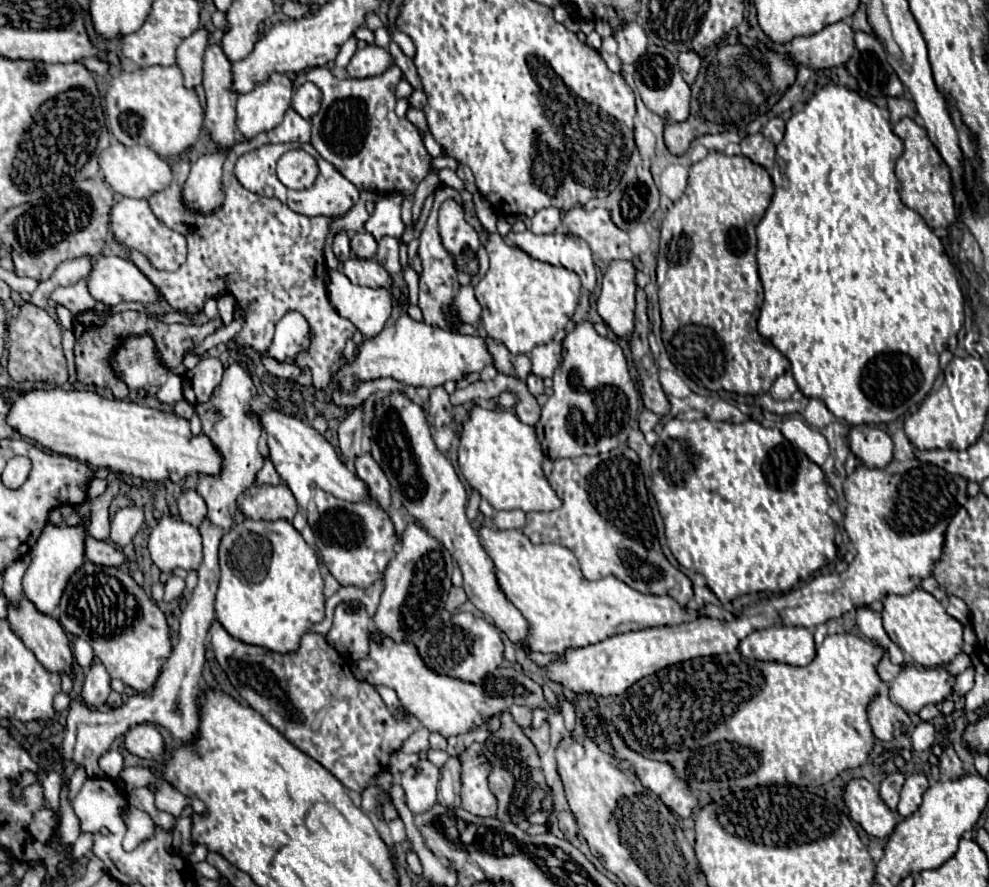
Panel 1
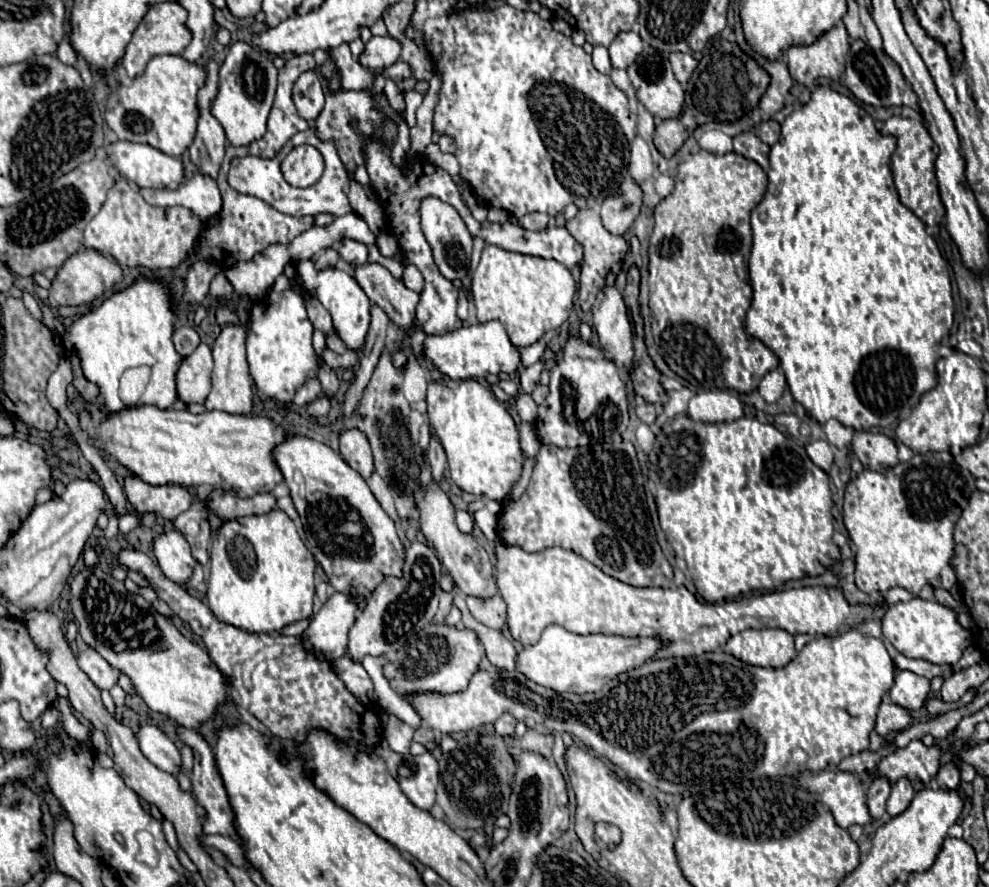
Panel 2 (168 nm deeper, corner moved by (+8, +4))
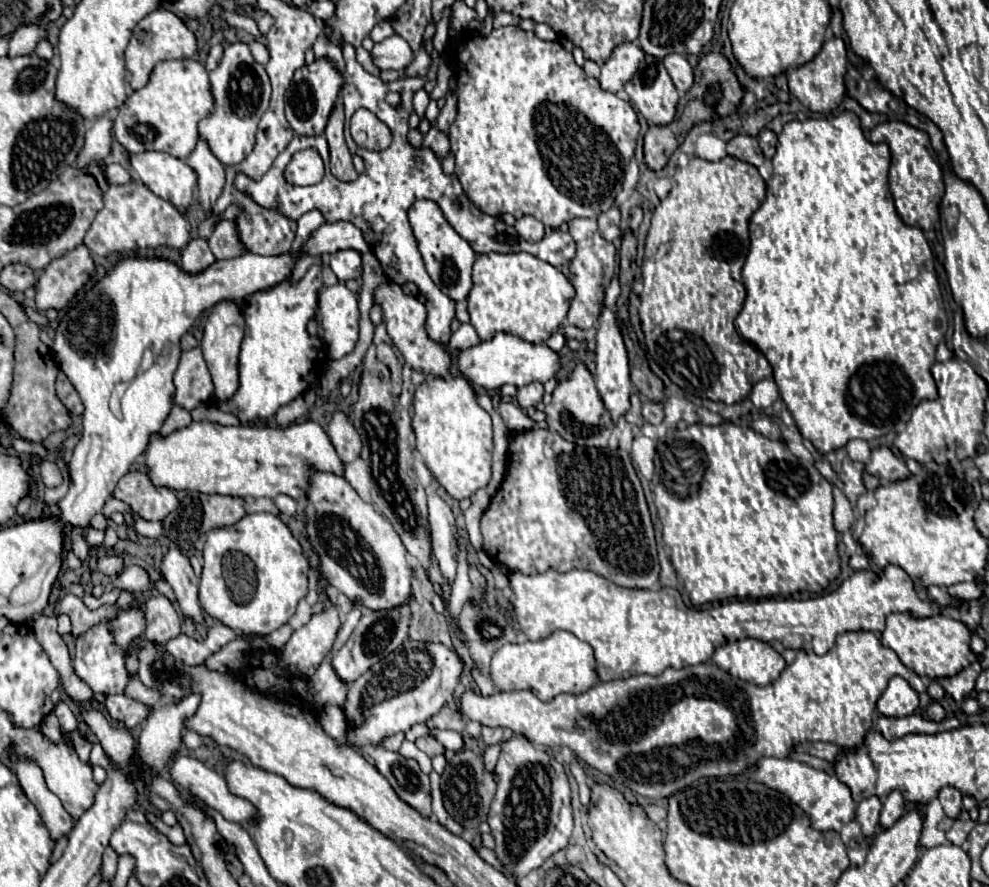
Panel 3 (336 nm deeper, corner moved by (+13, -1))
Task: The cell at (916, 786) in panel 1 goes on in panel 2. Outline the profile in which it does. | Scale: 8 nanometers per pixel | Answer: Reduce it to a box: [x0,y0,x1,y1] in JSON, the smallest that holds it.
[886,779,914,817]

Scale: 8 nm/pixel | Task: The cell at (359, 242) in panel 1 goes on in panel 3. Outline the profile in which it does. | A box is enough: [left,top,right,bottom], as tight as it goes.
[331,250,363,282]

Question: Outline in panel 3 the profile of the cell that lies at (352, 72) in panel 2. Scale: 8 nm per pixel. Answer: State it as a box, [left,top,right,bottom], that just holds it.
[235,44,575,344]

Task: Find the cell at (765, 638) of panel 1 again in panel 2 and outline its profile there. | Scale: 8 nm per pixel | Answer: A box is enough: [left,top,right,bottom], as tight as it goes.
[725,629,796,667]

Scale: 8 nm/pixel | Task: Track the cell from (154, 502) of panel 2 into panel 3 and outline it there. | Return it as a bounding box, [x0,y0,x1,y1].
[113,470,179,522]

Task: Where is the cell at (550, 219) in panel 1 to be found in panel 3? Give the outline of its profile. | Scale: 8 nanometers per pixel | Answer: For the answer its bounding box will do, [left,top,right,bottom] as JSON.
[515,216,543,242]

